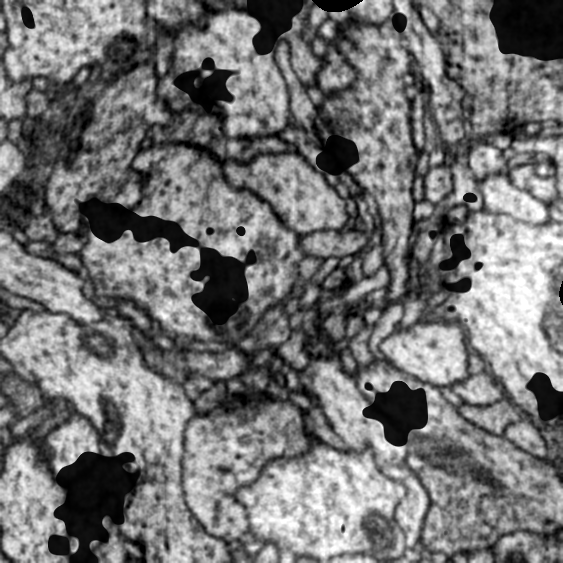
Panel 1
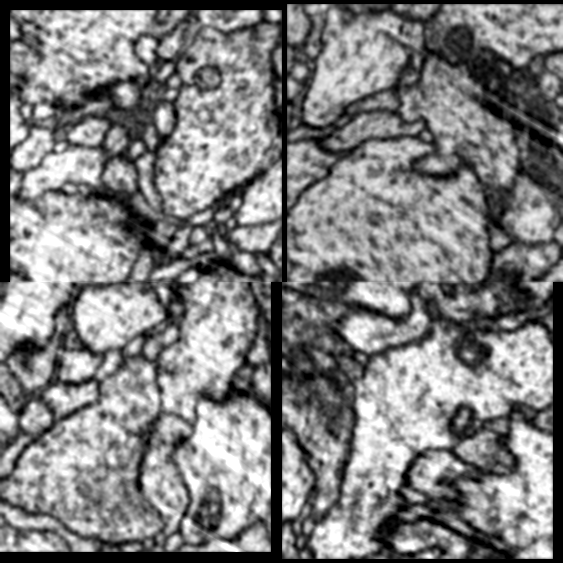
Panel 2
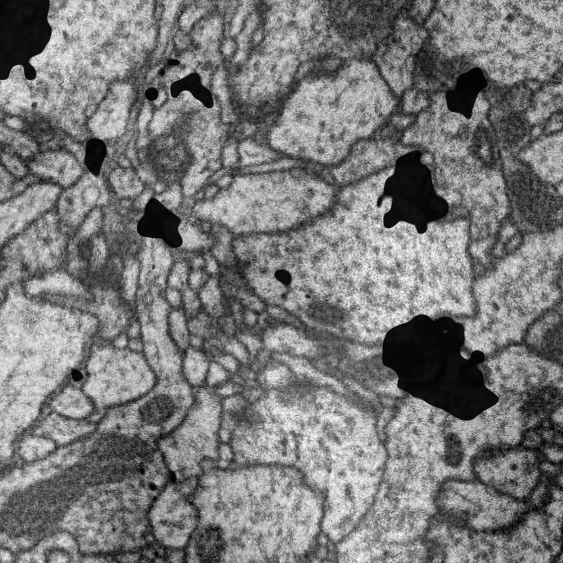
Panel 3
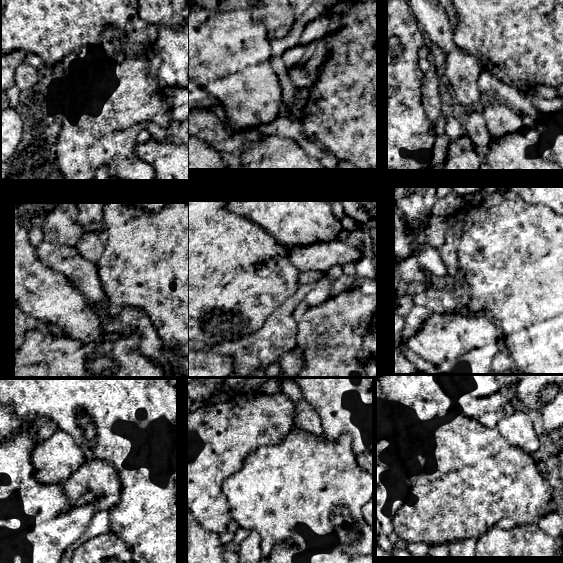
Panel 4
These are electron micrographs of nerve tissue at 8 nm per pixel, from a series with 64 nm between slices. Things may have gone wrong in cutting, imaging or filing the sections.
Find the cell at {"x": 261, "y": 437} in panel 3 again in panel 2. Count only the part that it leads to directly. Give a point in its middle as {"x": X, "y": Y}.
{"x": 325, "y": 424}

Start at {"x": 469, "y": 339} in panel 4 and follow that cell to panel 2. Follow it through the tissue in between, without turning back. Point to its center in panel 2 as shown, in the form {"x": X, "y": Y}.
{"x": 105, "y": 317}

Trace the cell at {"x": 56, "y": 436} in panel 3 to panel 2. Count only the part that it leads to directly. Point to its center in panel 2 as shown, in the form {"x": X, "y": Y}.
{"x": 64, "y": 400}

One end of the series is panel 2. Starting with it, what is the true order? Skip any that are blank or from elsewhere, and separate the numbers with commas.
2, 4, 1, 3

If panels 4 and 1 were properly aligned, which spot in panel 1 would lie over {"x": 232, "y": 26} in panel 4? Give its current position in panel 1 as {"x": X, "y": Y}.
{"x": 239, "y": 19}

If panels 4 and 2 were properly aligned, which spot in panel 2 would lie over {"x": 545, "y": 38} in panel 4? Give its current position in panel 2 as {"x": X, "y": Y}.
{"x": 41, "y": 63}

